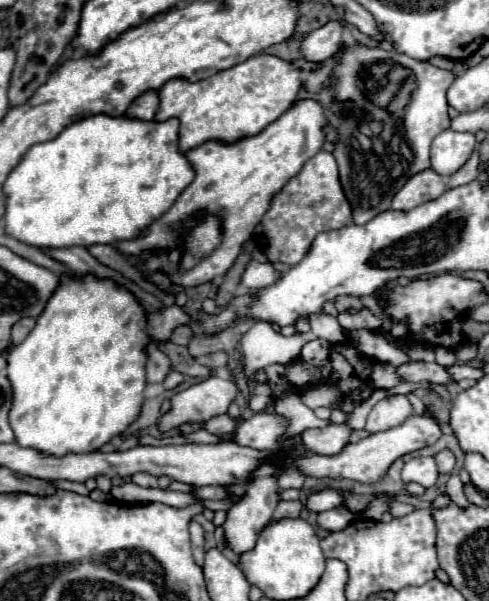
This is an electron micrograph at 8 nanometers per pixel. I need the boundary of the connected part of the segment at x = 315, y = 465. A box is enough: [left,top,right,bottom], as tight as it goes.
[296,415,442,483]

